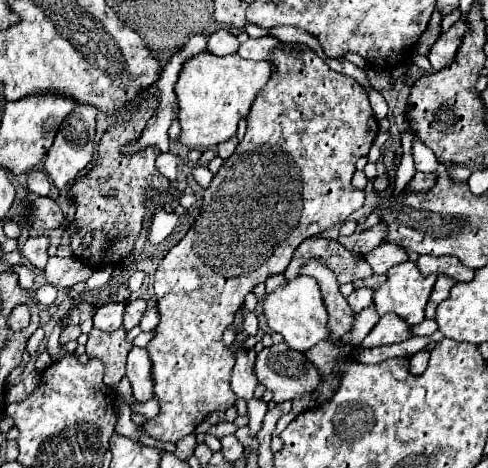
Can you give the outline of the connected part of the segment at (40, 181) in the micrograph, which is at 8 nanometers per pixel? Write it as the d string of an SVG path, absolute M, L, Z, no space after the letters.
M31 170L27 174L27 186L31 192L35 192L39 196L47 196L51 190L49 176L45 176L45 172L41 172L41 170Z

